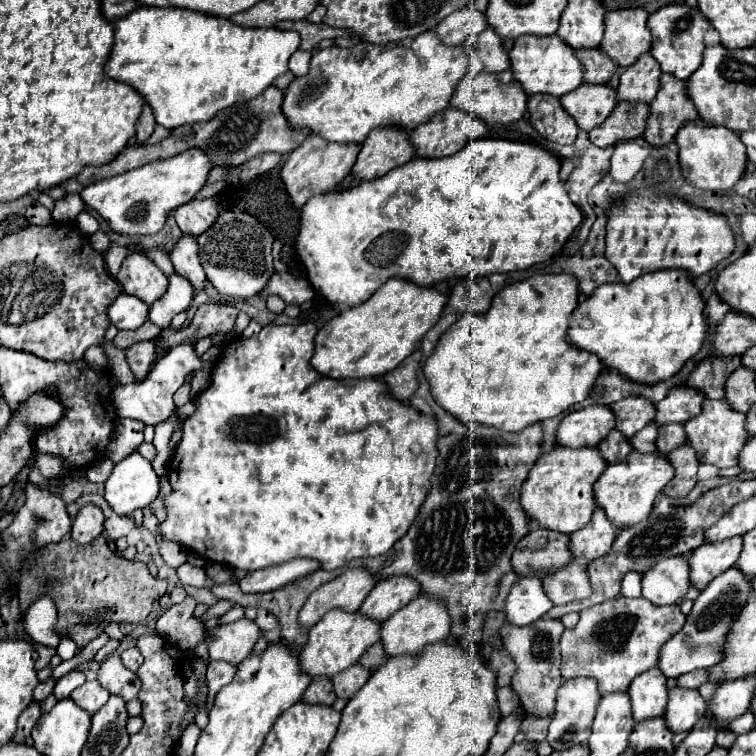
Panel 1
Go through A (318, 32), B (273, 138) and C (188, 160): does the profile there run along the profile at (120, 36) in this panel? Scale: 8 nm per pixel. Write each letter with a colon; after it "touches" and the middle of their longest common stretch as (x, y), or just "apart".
A: touches (291, 30)
B: touches (221, 110)
C: apart

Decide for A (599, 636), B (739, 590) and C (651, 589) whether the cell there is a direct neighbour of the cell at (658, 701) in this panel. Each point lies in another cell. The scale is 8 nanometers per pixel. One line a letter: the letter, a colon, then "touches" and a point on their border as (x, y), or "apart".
A: touches (638, 675)
B: touches (662, 672)
C: apart

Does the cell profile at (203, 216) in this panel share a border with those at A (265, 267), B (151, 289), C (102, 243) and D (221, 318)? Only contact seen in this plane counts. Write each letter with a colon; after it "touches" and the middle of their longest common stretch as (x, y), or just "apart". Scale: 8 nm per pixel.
A: touches (209, 226)
B: apart
C: apart
D: apart

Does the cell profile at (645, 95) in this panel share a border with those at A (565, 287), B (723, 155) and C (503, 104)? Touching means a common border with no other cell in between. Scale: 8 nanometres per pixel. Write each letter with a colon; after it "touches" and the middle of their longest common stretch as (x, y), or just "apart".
A: apart
B: apart
C: apart

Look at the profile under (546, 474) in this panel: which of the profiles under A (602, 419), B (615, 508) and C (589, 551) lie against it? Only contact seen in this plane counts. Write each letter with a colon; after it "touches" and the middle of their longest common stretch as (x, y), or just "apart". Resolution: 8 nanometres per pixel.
A: touches (576, 447)
B: touches (594, 485)
C: touches (584, 525)

